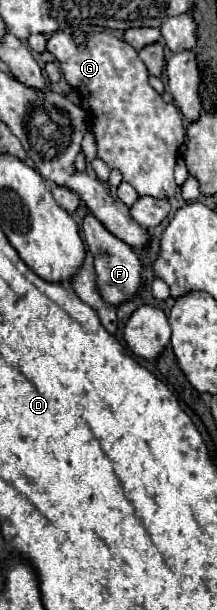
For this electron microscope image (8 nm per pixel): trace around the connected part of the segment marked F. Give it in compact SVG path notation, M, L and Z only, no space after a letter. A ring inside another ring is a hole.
M86 215L82 221L82 233L84 233L84 241L88 245L88 249L94 255L94 265L96 265L96 275L98 275L98 289L102 293L102 297L112 303L118 305L126 299L130 299L138 287L140 287L140 259L136 257L134 249L130 245L126 245L124 241L120 241L118 237L114 237L94 215Z

